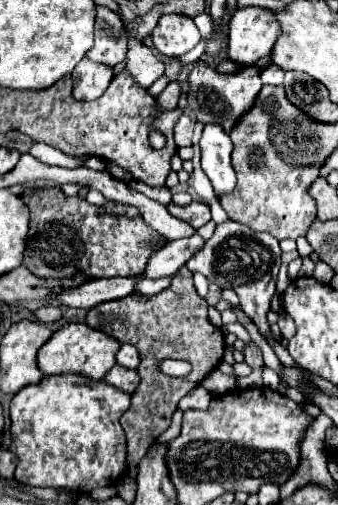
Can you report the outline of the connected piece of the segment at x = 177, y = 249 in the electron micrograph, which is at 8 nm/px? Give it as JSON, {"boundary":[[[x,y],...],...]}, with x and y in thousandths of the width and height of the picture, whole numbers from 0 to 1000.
{"boundary":[[[589,463],[500,479],[494,487],[464,495],[464,503],[453,503],[441,511],[429,547],[476,550],[476,547],[518,543],[541,527],[541,519],[553,519],[571,503],[583,503],[601,491],[601,483],[607,483],[607,475]]]}

